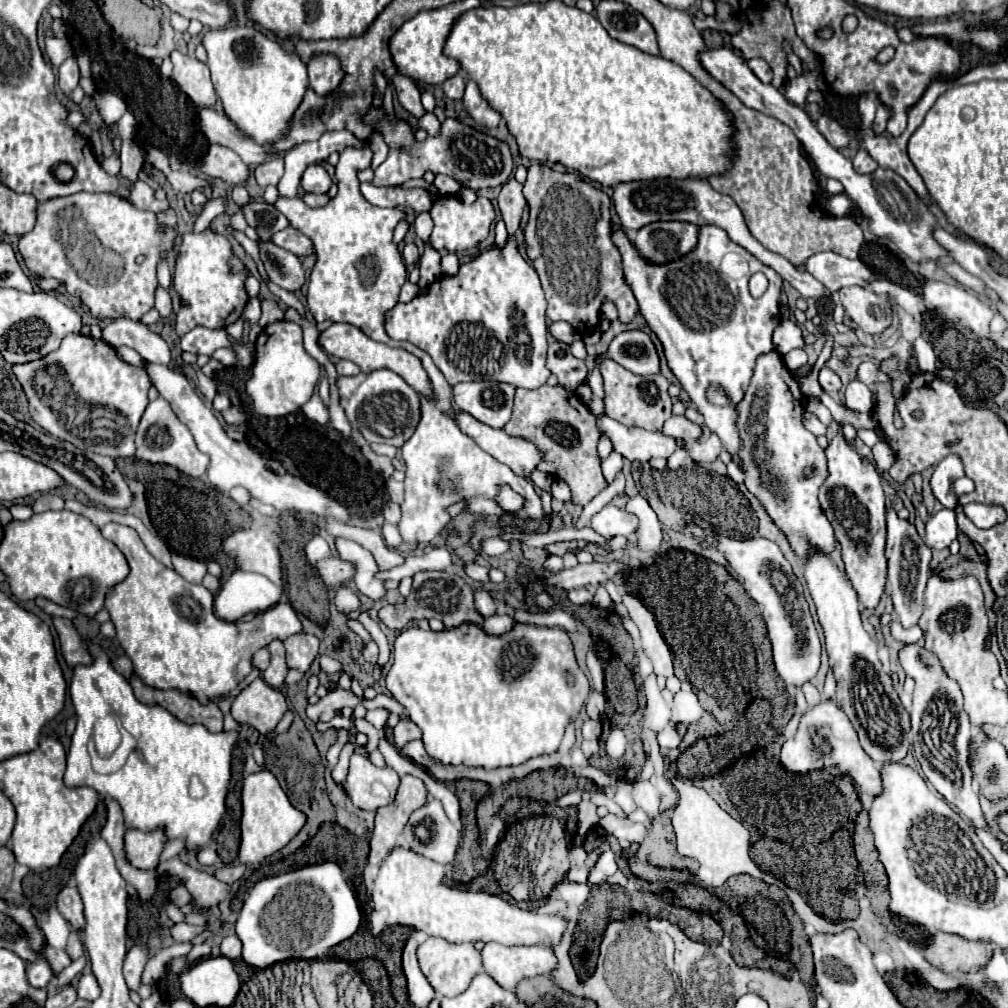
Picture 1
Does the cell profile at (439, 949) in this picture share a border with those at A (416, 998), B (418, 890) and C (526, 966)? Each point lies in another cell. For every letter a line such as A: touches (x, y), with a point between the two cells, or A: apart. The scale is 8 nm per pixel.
A: touches (422, 971)
B: touches (449, 941)
C: touches (481, 959)

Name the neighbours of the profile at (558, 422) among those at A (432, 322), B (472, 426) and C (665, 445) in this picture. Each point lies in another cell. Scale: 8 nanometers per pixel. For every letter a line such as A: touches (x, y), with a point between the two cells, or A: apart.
A: touches (531, 388)
B: touches (526, 440)
C: touches (598, 427)

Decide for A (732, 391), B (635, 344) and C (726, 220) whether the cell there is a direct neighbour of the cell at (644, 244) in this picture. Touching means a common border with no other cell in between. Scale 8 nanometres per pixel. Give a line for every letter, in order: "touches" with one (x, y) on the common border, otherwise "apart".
A: touches (662, 263)
B: apart
C: touches (666, 220)

